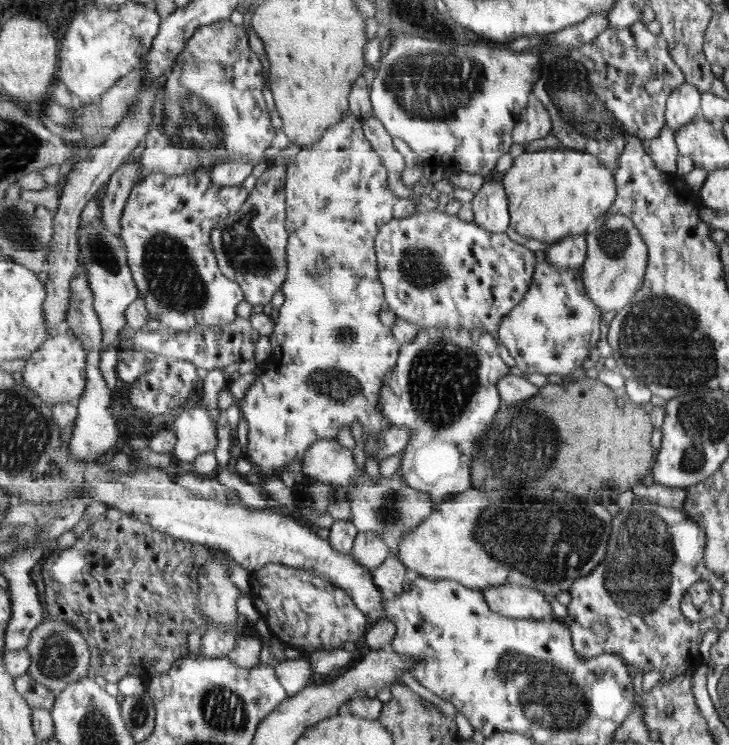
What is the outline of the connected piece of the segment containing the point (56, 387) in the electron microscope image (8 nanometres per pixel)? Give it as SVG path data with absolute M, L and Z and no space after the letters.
M67 328L65 333L47 339L41 349L26 360L22 371L23 383L35 393L39 393L39 397L47 405L55 406L55 403L77 404L86 391L88 357L89 352L86 345L75 337L75 333L71 329Z

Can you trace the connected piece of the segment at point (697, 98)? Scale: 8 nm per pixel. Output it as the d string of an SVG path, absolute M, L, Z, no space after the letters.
M685 81L670 96L666 106L666 124L674 131L700 118L702 92Z

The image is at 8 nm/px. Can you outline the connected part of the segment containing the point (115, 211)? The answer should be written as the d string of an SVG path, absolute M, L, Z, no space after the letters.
M125 163L123 167L117 169L108 182L103 198L102 214L108 230L120 238L123 211L126 209L134 188L142 179L141 171L133 169Z

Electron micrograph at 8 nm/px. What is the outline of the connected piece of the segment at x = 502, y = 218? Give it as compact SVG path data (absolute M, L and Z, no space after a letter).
M487 179L472 200L474 222L492 234L502 234L510 227L510 200L502 181Z

